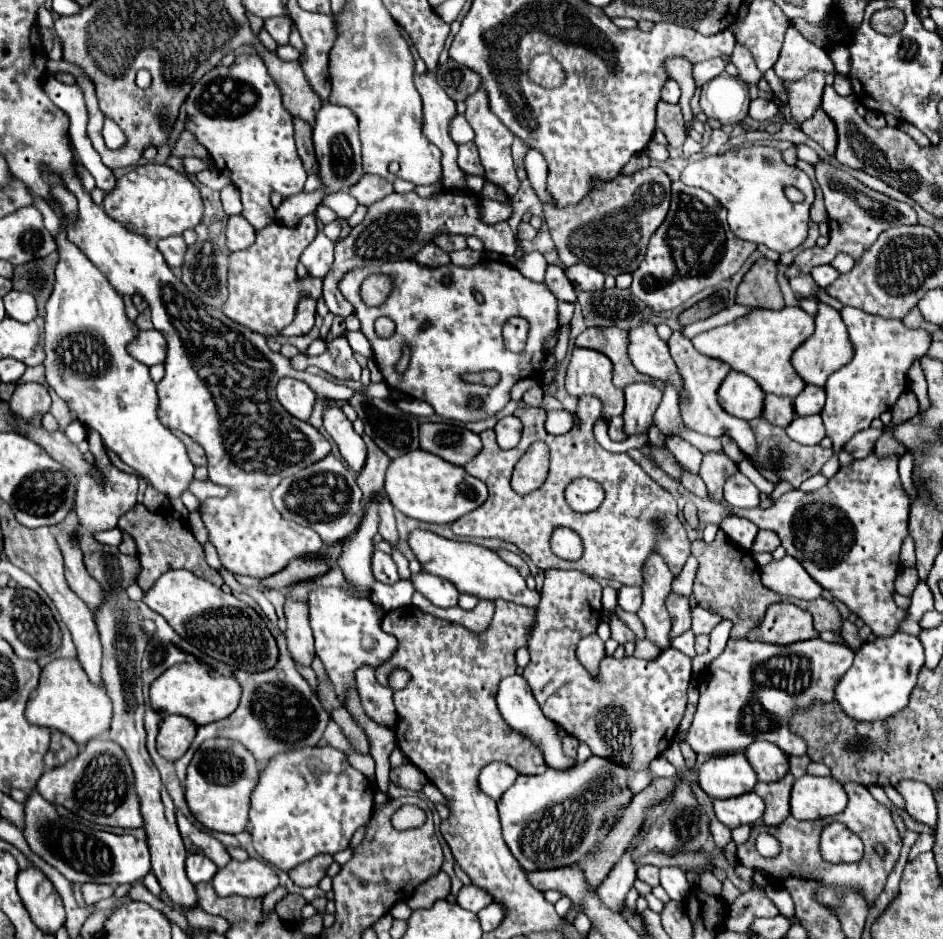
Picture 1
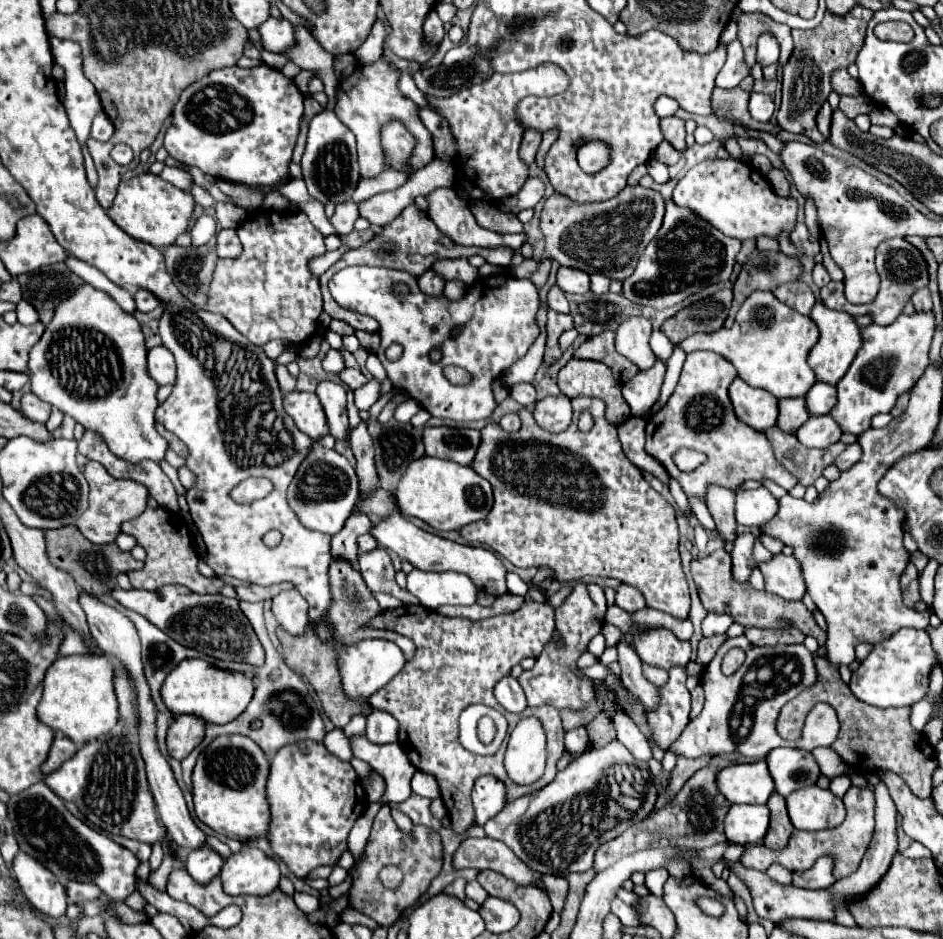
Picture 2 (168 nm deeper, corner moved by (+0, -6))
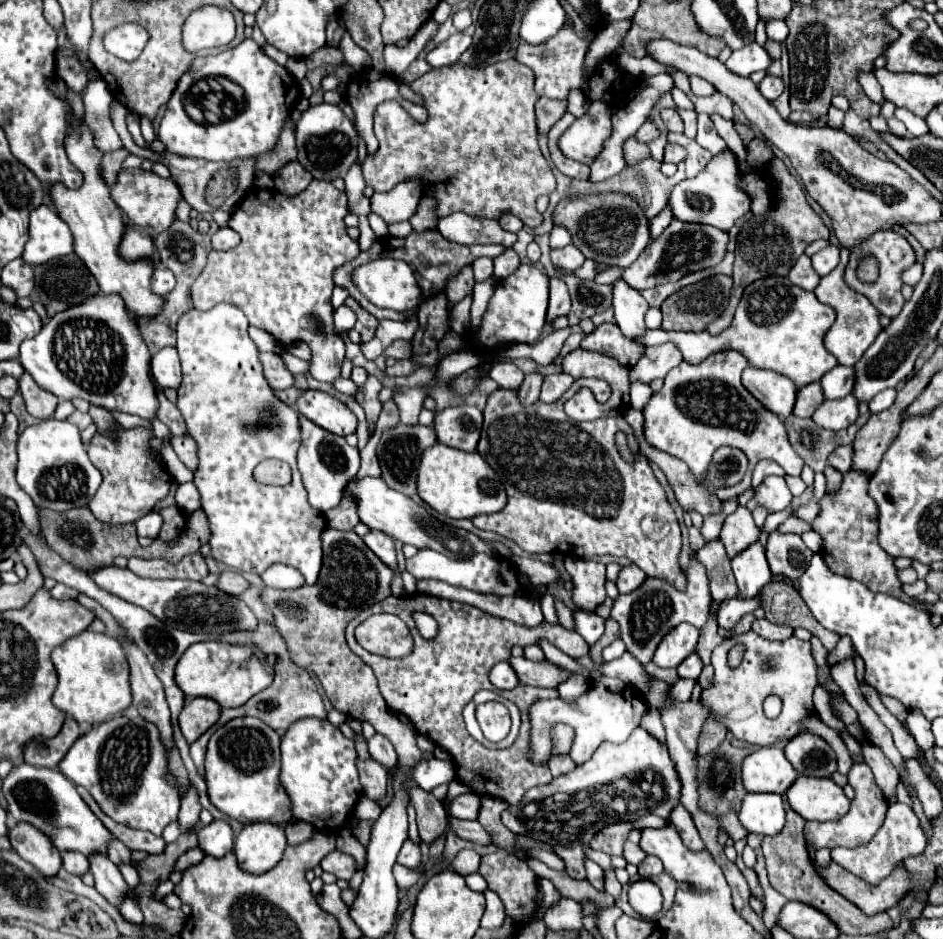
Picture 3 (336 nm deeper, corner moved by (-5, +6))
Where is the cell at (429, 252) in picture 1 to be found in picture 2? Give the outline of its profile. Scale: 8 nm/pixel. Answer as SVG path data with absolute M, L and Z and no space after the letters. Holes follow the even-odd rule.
M427 270L421 278L419 278L419 286L423 294L443 294L443 286L445 280L437 278L437 274L433 270Z

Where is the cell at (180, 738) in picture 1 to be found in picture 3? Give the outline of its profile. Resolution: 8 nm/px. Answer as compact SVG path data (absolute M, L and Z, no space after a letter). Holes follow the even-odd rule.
M192 698L184 704L178 724L188 744L196 742L216 720L220 718L220 706L210 698Z

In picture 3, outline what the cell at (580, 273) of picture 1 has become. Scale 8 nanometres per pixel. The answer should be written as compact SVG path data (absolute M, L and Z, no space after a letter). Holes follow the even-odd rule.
M568 244L562 250L552 250L550 258L552 258L552 262L558 268L564 268L564 270L570 270L570 272L578 270L584 264L584 260L586 260L586 258L582 258L582 252L576 246L572 246L572 244Z

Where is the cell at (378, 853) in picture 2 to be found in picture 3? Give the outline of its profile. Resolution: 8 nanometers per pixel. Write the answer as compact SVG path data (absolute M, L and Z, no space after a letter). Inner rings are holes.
M358 760L358 770L360 770L360 782L364 788L364 794L374 802L384 800L388 790L386 768L382 768L376 760L368 760L368 762Z

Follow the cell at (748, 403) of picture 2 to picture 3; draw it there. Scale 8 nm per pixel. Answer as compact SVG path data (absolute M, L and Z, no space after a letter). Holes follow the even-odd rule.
M748 366L742 372L742 384L766 410L772 410L782 420L790 416L798 388L786 376Z

